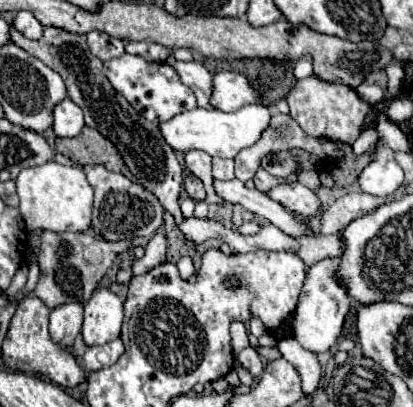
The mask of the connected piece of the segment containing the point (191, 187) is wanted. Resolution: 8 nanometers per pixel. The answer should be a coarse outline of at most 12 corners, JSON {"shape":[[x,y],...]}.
{"shape":[[187,175],[185,191],[191,199],[203,201],[205,187],[199,177]]}

